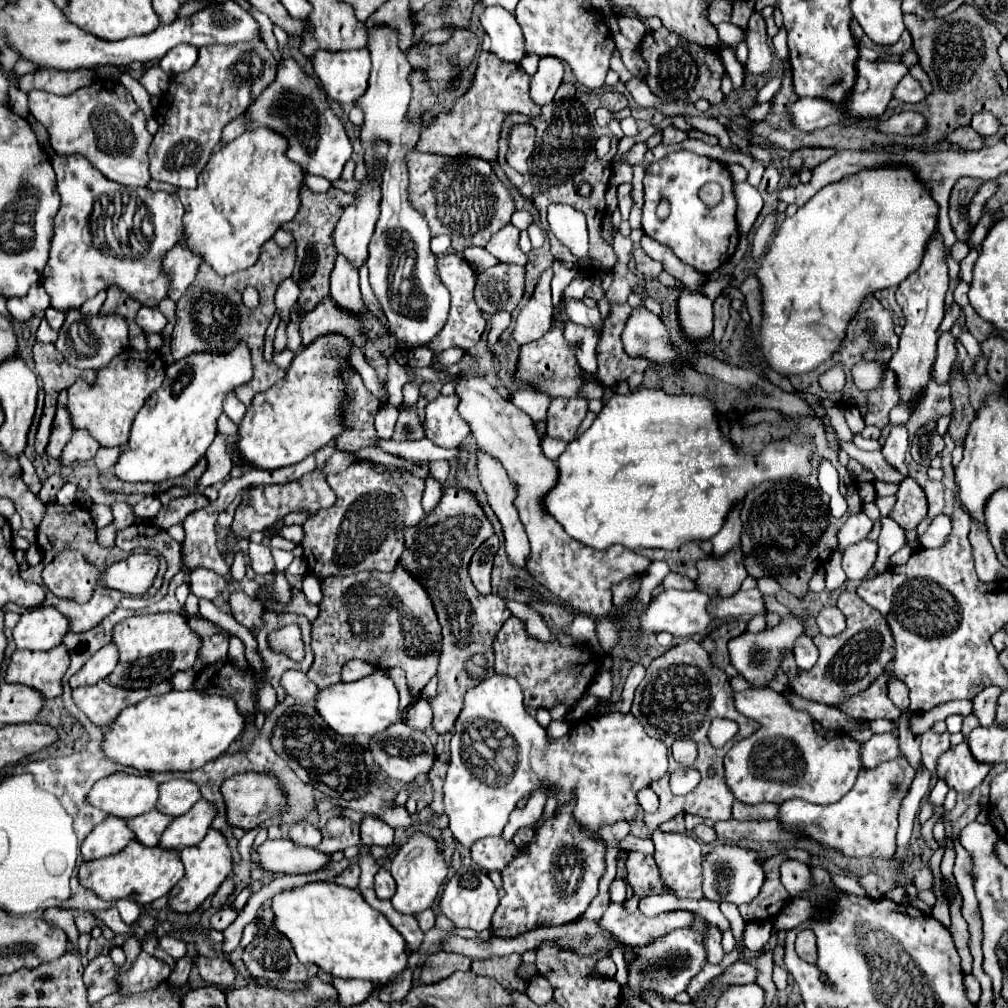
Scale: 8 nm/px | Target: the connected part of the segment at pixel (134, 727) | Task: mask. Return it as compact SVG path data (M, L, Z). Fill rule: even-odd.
M171 690L167 694L149 696L133 706L123 708L115 724L111 724L109 730L105 730L101 740L101 750L107 760L127 768L135 768L139 772L189 772L201 768L209 760L219 758L229 748L229 744L243 732L243 728L245 728L245 720L231 698L199 694L195 690L189 692Z

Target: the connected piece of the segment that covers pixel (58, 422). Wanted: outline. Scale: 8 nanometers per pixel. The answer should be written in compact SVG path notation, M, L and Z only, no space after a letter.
M57 408L55 414L55 422L53 422L53 432L47 444L45 454L49 454L51 458L59 458L59 452L63 452L67 440L71 438L73 430L71 430L71 420L67 420L67 412L65 408Z

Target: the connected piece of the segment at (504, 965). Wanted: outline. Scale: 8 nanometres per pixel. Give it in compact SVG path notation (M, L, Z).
M493 956L483 962L473 962L471 966L475 974L485 974L489 978L495 978L505 988L515 988L525 992L527 980L519 980L519 976L515 976L515 968L519 966L519 960L521 956Z

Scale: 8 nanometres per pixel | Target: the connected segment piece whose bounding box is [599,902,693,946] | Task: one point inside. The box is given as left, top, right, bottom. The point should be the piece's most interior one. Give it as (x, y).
(635, 928)

